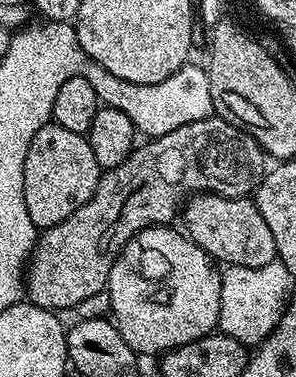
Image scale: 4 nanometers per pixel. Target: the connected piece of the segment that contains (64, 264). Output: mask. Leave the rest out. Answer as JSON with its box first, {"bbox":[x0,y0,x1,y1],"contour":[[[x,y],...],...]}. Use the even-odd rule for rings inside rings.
{"bbox":[24,116,268,311],"contour":[[[217,116],[186,122],[184,128],[175,128],[164,136],[143,143],[143,146],[142,143],[135,145],[124,164],[103,173],[96,184],[94,198],[88,200],[88,204],[76,208],[76,212],[60,224],[47,226],[41,231],[24,271],[24,294],[29,301],[45,310],[73,311],[80,300],[88,300],[88,296],[96,296],[96,292],[105,290],[112,264],[132,235],[150,226],[173,223],[191,194],[219,194],[225,198],[253,195],[268,169],[268,155],[258,141],[242,127],[233,126]]]}

